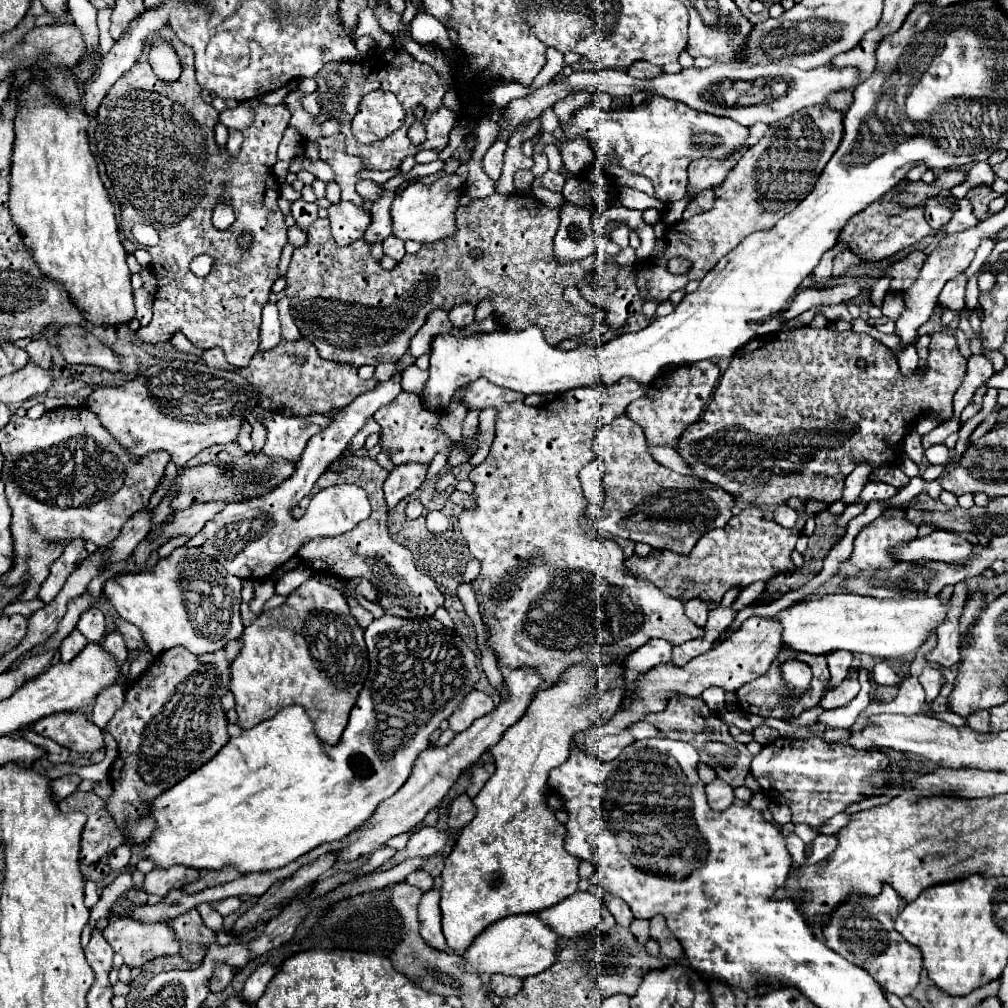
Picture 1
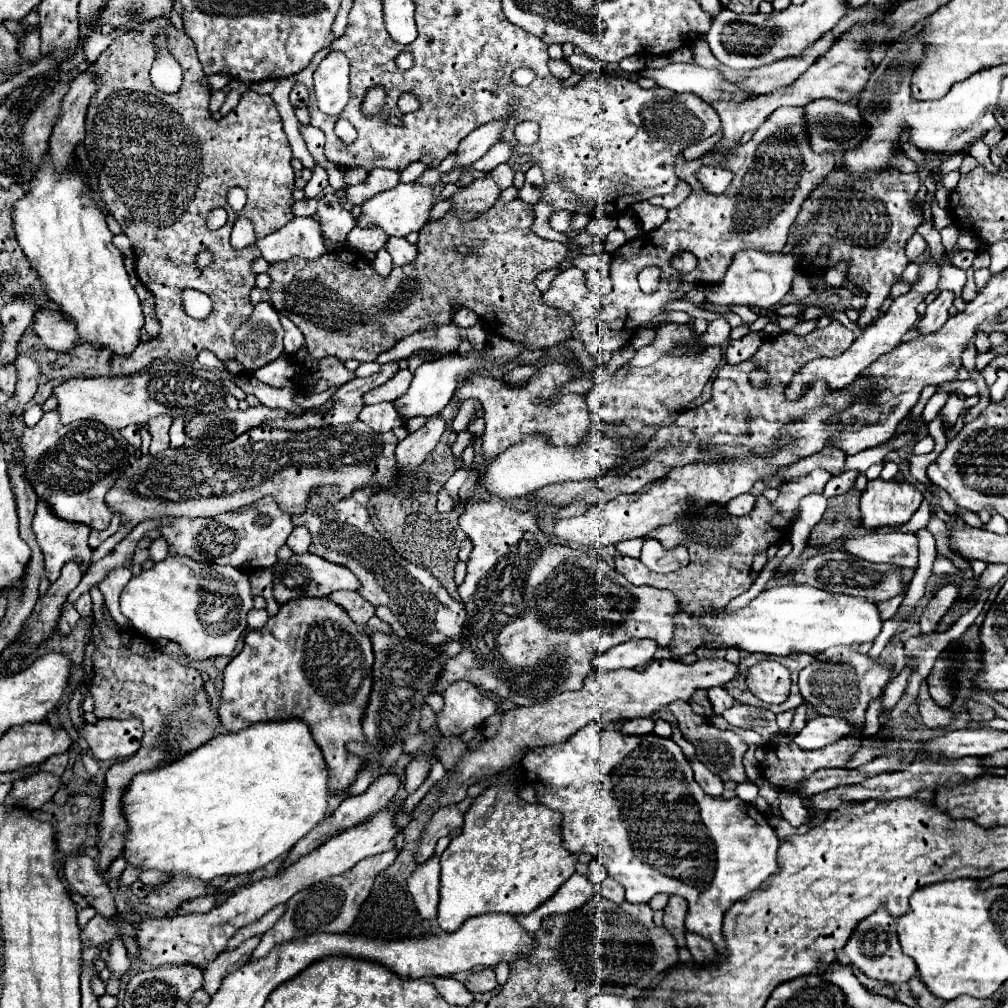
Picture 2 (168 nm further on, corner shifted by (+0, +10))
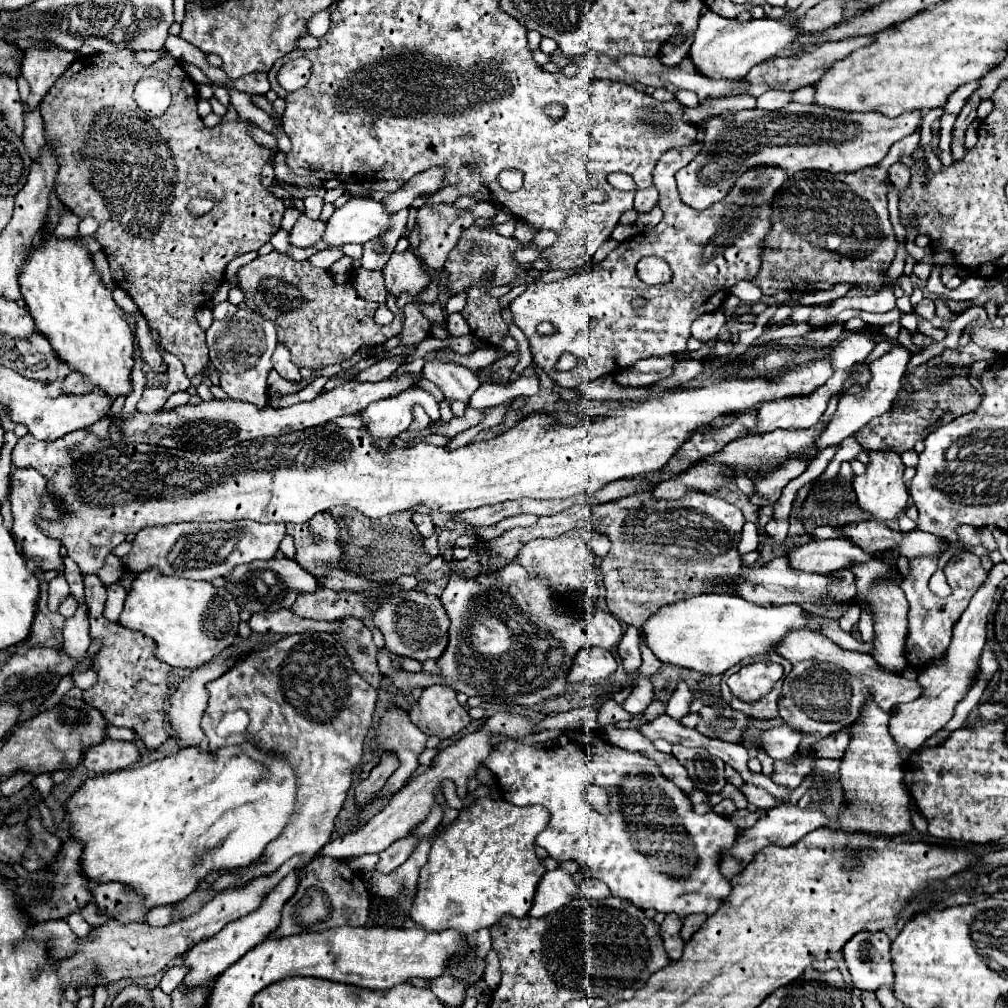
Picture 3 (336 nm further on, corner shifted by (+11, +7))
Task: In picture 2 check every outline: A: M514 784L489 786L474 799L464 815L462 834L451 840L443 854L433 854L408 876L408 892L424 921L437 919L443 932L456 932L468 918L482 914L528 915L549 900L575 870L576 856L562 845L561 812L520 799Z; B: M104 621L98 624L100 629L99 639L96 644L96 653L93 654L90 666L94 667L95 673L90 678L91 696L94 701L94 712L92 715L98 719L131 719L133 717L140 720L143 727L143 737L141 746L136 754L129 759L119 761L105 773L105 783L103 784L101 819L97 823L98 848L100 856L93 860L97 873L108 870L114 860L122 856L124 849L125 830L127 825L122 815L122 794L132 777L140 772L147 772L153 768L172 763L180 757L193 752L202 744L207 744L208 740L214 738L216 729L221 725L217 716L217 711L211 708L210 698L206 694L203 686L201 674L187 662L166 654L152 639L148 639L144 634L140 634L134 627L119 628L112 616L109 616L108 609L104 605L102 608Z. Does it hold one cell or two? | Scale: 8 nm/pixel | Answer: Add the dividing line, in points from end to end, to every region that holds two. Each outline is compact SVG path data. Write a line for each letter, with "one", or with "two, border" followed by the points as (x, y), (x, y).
A: two, border (440, 857), (438, 888), (437, 918)
B: one

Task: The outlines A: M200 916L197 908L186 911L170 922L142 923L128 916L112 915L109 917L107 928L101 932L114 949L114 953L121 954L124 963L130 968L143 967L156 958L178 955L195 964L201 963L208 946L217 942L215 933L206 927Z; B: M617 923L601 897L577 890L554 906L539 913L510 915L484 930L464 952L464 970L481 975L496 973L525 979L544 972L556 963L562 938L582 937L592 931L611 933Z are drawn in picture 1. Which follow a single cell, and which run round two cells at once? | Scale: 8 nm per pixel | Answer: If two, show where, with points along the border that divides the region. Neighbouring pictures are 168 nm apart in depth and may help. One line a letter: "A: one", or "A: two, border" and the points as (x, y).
A: two, border (170, 922), (179, 941), (179, 954)
B: two, border (539, 913), (539, 916), (562, 937)

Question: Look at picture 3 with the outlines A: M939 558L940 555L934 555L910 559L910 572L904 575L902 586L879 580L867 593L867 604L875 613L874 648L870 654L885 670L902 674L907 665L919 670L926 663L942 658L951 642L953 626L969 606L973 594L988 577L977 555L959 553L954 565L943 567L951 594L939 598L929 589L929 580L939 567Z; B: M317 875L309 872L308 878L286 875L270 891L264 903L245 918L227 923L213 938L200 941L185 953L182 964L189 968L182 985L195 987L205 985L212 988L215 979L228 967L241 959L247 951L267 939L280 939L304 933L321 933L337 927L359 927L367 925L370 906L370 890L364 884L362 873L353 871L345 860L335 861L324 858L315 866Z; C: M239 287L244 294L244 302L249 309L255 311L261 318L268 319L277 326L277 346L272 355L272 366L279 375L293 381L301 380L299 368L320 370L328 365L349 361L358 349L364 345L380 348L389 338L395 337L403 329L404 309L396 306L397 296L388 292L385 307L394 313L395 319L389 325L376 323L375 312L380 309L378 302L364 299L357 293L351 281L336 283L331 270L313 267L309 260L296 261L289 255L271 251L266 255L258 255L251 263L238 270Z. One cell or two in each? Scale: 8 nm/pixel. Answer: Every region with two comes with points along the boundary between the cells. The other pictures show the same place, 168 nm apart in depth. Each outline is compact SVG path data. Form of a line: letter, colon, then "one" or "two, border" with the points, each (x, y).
A: two, border (902, 586), (901, 589), (909, 607), (904, 648), (904, 659), (908, 664)
B: two, border (300, 878), (293, 894), (282, 905), (278, 923), (267, 937)
C: two, border (278, 342), (282, 342), (286, 346), (292, 362), (298, 368)

